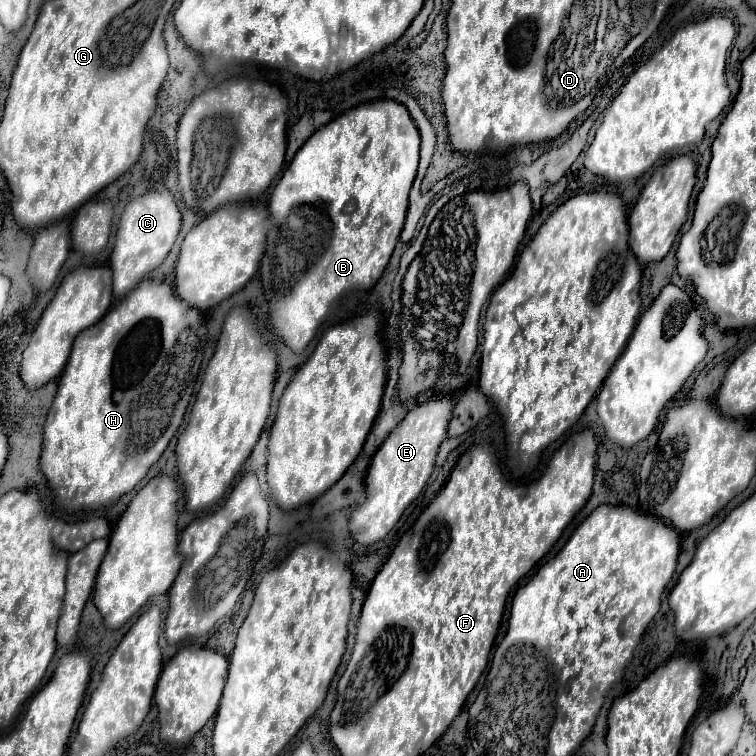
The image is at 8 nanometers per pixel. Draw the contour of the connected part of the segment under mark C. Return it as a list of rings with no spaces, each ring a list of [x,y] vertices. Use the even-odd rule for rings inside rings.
[[[168,190],[160,192],[150,192],[134,202],[130,202],[118,222],[116,230],[116,242],[114,242],[114,252],[110,256],[110,266],[112,266],[112,288],[114,296],[120,298],[134,290],[134,286],[152,270],[156,270],[162,260],[168,256],[172,250],[176,236],[180,232],[180,210],[174,202],[174,196]]]

